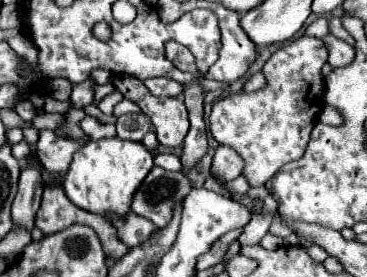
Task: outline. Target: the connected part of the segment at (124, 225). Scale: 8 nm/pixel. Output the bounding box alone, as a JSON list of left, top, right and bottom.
[110,213,156,245]

